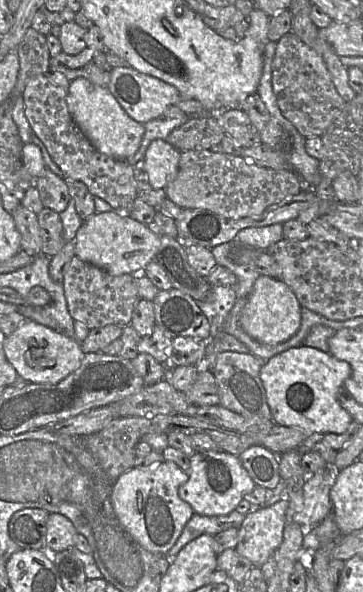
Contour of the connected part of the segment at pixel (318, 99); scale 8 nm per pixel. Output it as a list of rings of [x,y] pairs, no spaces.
[[[292,32],[277,41],[271,84],[280,111],[306,138],[321,136],[346,103],[337,92],[322,57]]]

